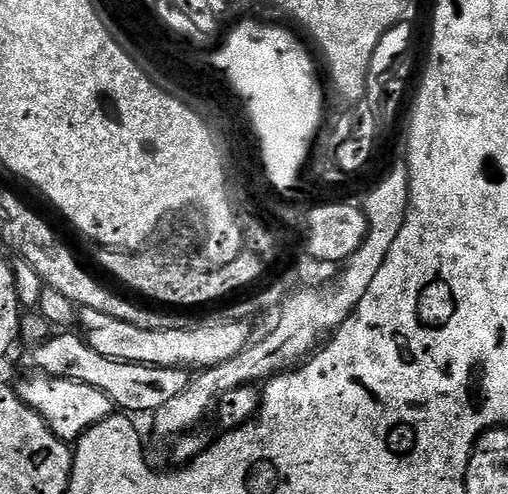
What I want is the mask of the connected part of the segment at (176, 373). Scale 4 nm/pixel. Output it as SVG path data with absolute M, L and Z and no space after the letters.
M60 331L49 336L47 341L33 345L27 350L24 365L28 371L46 377L70 379L74 383L90 383L90 387L98 387L98 391L106 391L110 395L113 406L128 415L136 413L155 414L165 403L170 403L177 395L186 391L190 380L189 370L167 369L157 365L135 365L125 361L106 359L90 347L83 336L76 331Z

